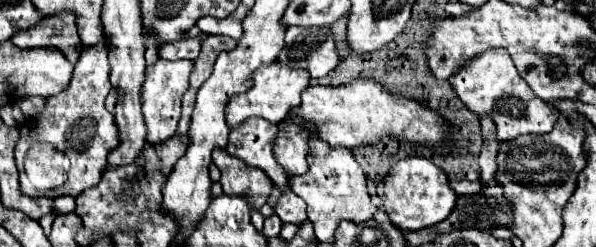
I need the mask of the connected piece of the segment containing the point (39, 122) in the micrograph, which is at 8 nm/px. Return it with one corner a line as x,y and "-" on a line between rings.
102,40
96,46
84,46
74,66
74,74
68,82
68,88
60,94
54,94
52,98
46,98
44,110
34,114
20,128
20,138
16,144
18,168
24,166
26,152
34,142
48,142
58,152
70,158
68,180
58,188
58,194
70,194
76,198
86,188
96,186
96,182
100,182
102,178
108,152
118,146
118,128
114,124
114,116
104,106
110,88
112,86
108,80
108,44

